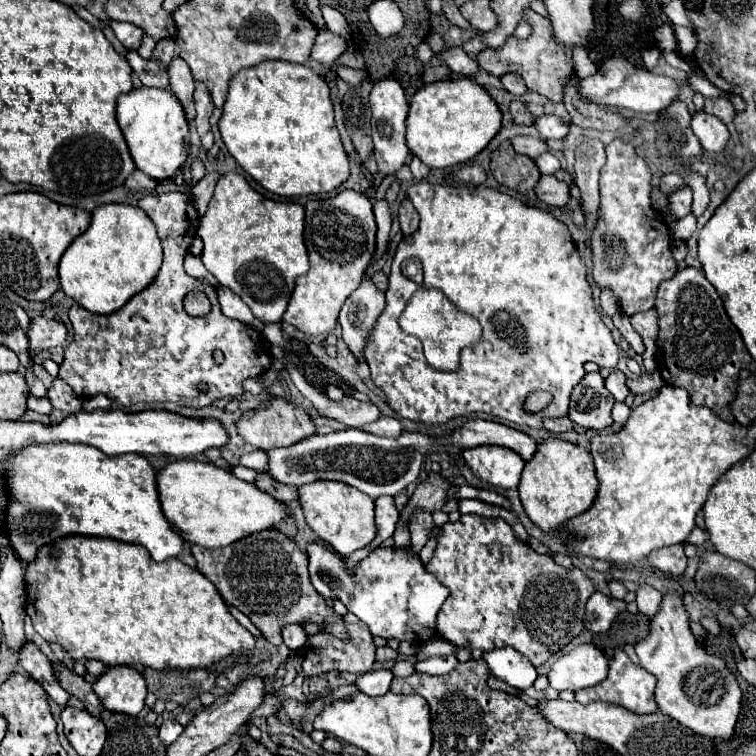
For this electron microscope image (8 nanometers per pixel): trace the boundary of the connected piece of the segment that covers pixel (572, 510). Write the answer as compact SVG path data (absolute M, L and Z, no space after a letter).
M547 439L545 443L539 445L535 457L525 465L517 489L527 517L543 533L561 535L559 533L561 527L569 519L585 513L597 497L599 481L595 477L593 457L589 451L585 451L579 445L567 443L563 439Z

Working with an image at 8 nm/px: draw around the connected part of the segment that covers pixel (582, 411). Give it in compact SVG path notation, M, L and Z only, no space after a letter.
M587 373L571 393L569 419L585 429L603 431L613 425L613 405L615 399L605 389L605 379L599 373Z

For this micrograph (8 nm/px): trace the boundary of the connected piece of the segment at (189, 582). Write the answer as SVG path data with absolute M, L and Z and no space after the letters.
M63 537L59 541L55 541L53 545L45 545L39 549L37 553L37 561L27 565L27 573L25 573L25 585L27 587L27 615L33 621L35 631L49 643L59 643L73 661L87 661L87 659L97 659L103 661L105 665L135 665L141 663L145 667L151 669L167 669L167 667L179 667L179 669L205 669L211 667L213 663L235 655L235 653L245 653L245 651L253 651L255 649L255 637L237 623L237 619L229 613L225 601L221 599L221 595L217 593L215 585L201 573L197 573L197 569L187 567L185 563L181 563L179 559L169 559L163 563L157 563L151 559L149 551L141 545L131 545L131 543L121 543L115 539L103 539L103 537Z

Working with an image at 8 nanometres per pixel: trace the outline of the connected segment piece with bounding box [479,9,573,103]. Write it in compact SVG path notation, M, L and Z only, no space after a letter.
M528 9L524 11L522 20L531 25L531 35L527 39L517 39L515 35L509 35L509 41L505 41L503 47L483 49L479 53L479 65L495 77L503 77L505 73L517 73L525 79L525 83L531 91L547 97L553 103L561 103L563 87L567 85L569 77L573 75L571 51L569 51L569 47L553 41L553 27L549 25L549 21L545 17Z

